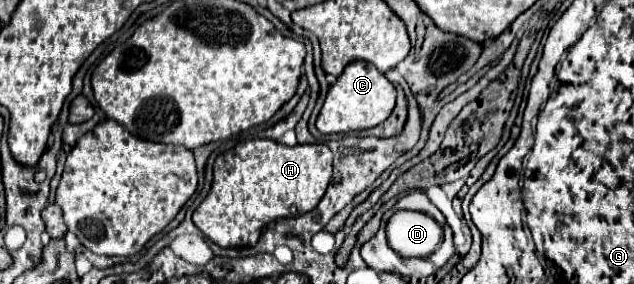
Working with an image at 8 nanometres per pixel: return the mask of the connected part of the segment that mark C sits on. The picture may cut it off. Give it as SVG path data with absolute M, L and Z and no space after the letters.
M366 61L350 63L338 81L330 87L324 107L318 115L316 127L320 133L344 133L344 131L364 131L386 121L396 105L396 87L380 73L374 65Z

